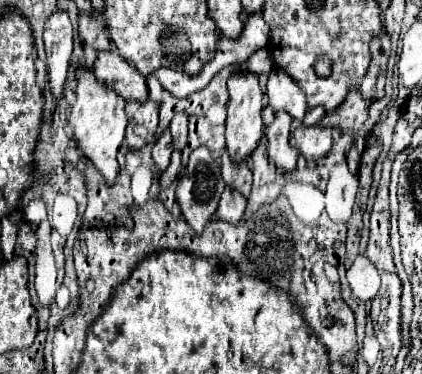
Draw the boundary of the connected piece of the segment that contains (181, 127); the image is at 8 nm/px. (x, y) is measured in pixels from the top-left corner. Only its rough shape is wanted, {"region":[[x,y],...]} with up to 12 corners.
{"region":[[176,113],[170,121],[174,147],[186,145],[188,115]]}

